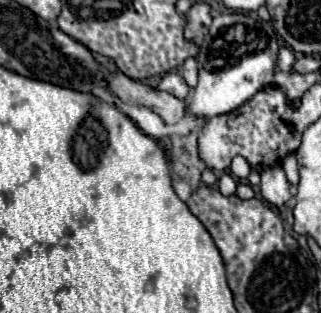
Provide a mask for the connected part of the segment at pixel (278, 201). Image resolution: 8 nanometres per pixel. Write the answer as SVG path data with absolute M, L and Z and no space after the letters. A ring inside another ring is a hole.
M268 168L268 170L262 172L260 192L262 192L264 200L270 202L276 208L284 206L292 198L290 184L288 184L286 174L284 174L282 168Z

